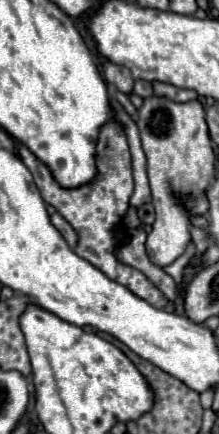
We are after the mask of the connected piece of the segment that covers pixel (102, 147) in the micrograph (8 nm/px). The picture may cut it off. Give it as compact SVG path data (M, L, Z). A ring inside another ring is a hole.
M112 119L102 127L102 131L98 135L98 141L96 141L96 167L98 167L96 177L90 183L84 183L80 187L72 187L72 189L62 187L54 179L48 165L44 165L38 157L34 157L34 153L28 147L22 145L18 149L18 153L24 161L24 165L30 169L30 173L34 177L34 183L40 189L42 199L46 203L50 203L72 225L72 229L78 233L78 247L74 249L76 255L80 255L82 259L86 259L88 263L98 267L104 275L108 275L116 283L130 289L136 297L148 301L150 305L154 305L158 309L164 309L168 305L166 295L142 271L118 261L118 257L114 253L118 241L122 239L122 219L130 209L130 197L134 193L128 141L126 141L126 133L118 125L118 121Z

